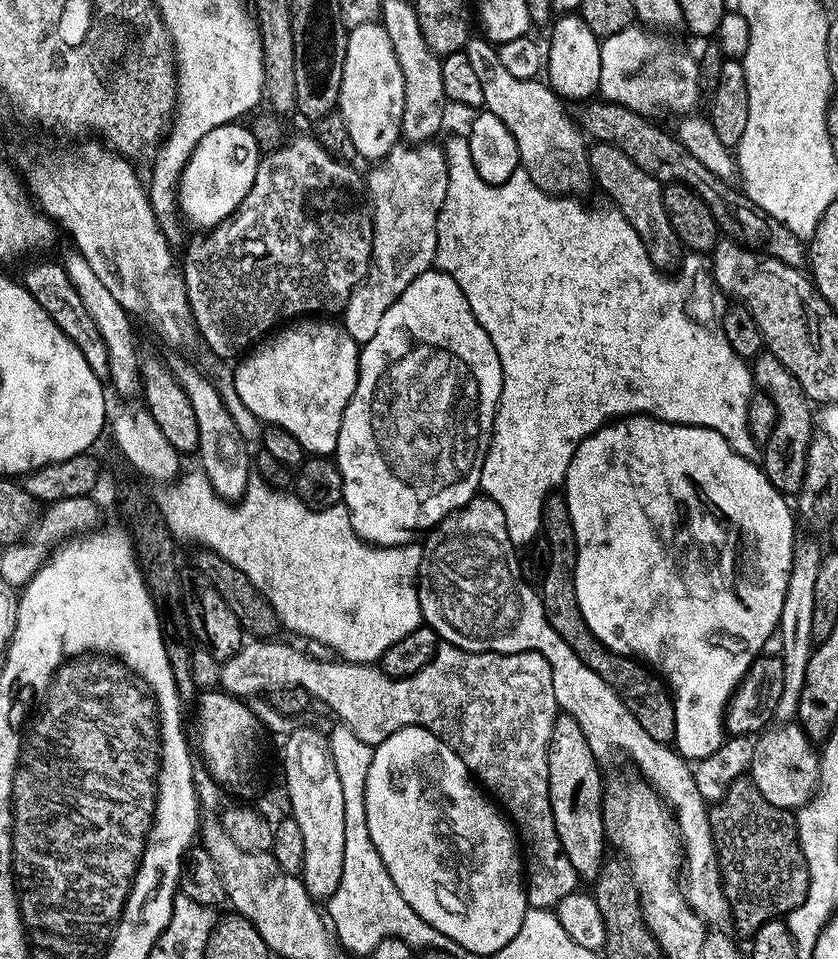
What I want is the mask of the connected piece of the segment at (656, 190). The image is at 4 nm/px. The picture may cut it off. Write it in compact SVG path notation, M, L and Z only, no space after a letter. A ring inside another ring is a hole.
M597 141L589 147L588 162L592 168L595 183L610 196L609 200L627 221L633 222L635 232L647 246L647 254L653 265L661 270L672 270L679 265L683 257L683 249L673 240L653 242L651 240L651 227L658 230L662 236L669 237L671 228L667 219L662 218L665 213L663 200L663 185L648 174L628 154L616 146L604 141Z

